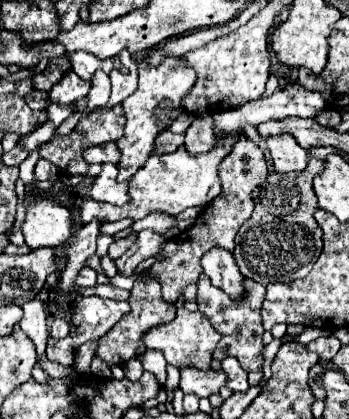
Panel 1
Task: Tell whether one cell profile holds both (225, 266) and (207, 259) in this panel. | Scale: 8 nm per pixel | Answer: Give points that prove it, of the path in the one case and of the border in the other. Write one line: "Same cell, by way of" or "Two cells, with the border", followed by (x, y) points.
Same cell, by way of (223, 253)

